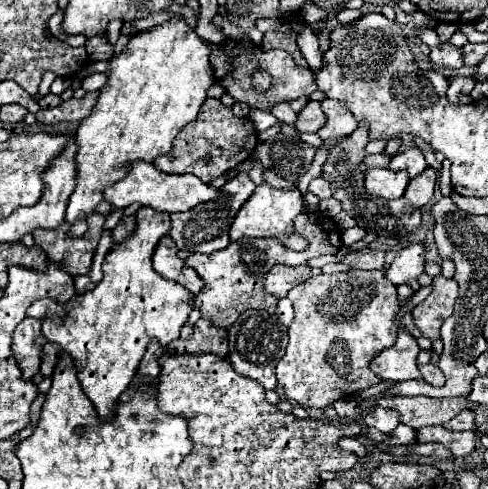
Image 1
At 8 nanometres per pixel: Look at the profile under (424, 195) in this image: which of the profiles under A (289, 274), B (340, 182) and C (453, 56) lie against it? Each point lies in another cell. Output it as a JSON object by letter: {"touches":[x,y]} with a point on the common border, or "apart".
{"A":"apart","B":{"touches":[410,202]},"C":"apart"}

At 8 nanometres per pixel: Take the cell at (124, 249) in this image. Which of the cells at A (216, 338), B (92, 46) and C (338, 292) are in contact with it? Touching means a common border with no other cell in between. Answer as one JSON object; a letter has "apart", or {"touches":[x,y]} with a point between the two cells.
{"A":{"touches":[171,340]},"B":"apart","C":"apart"}

